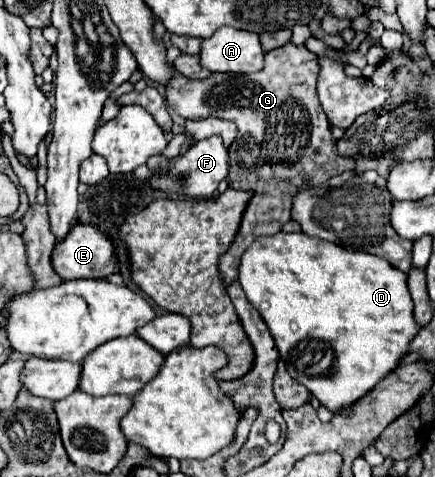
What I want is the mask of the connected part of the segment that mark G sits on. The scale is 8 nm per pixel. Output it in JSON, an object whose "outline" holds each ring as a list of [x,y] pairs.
{"outline":[[[285,45],[265,55],[265,69],[249,75],[213,73],[209,79],[191,81],[175,73],[165,89],[173,111],[183,119],[221,117],[237,125],[239,133],[229,147],[229,187],[255,189],[243,215],[239,233],[219,261],[225,285],[237,279],[241,255],[261,235],[275,235],[291,219],[291,199],[301,185],[321,185],[331,177],[351,171],[355,161],[339,155],[331,135],[331,123],[321,107],[315,81],[319,73],[317,55],[305,45]]]}

